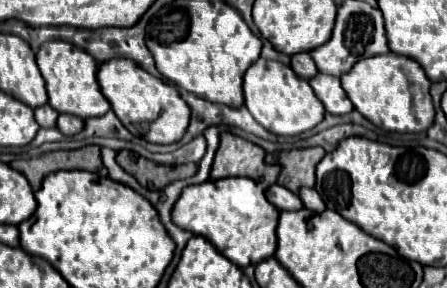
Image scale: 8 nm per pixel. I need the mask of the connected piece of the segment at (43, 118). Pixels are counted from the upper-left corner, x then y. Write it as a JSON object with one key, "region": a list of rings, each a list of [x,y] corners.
{"region":[[[49,104],[35,108],[35,120],[37,120],[37,124],[39,124],[41,128],[55,128],[57,116],[59,116],[59,114],[57,114]]]}

